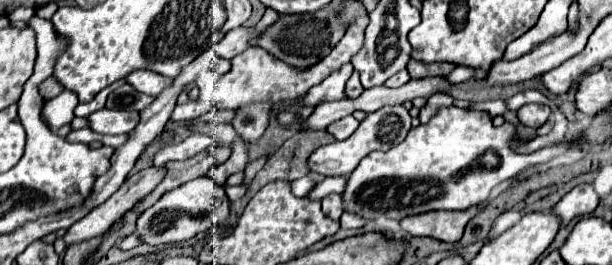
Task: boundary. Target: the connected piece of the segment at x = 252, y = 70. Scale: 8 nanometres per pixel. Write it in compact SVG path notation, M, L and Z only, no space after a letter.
M359 19L355 25L351 25L345 31L343 39L335 45L335 49L327 57L323 57L319 63L307 67L307 71L295 71L295 67L287 67L287 63L279 63L275 55L267 55L267 51L263 51L261 47L251 47L243 51L241 55L237 55L235 59L231 59L229 73L215 77L211 83L207 83L207 87L203 85L199 87L205 95L209 91L211 99L215 101L215 109L237 109L237 107L243 107L243 103L273 103L275 105L287 99L303 97L313 85L321 83L325 77L341 69L345 63L351 63L351 59L355 57L355 51L363 47L363 31L367 23L369 19Z

